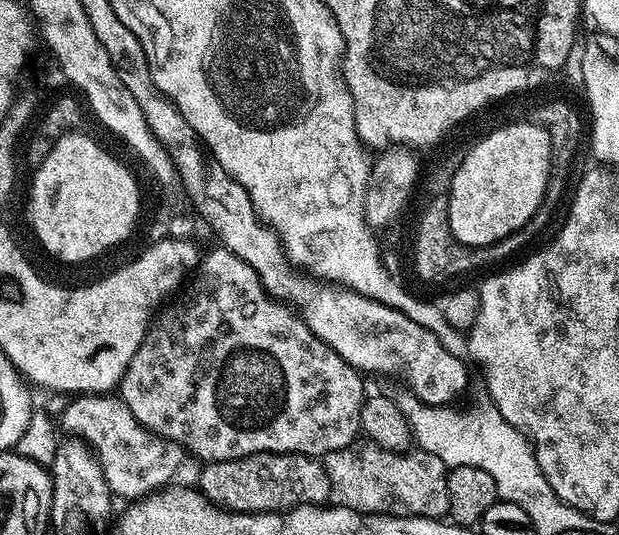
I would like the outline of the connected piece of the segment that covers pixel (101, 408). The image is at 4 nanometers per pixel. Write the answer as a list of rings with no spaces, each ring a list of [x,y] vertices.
[[[111,393],[102,395],[80,395],[61,415],[60,428],[82,441],[91,449],[105,473],[112,496],[119,495],[123,501],[138,501],[170,484],[185,460],[185,453],[176,443],[145,429],[133,417],[129,405]]]

